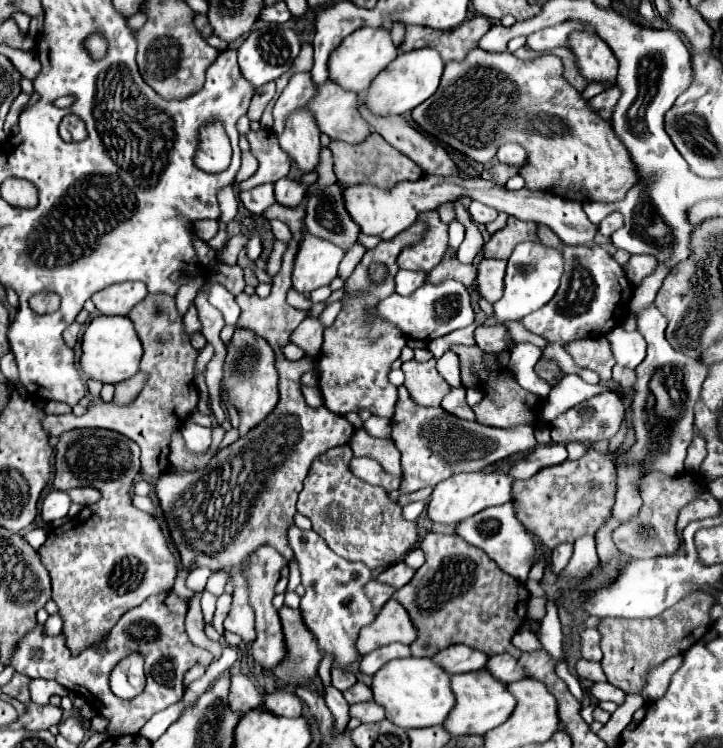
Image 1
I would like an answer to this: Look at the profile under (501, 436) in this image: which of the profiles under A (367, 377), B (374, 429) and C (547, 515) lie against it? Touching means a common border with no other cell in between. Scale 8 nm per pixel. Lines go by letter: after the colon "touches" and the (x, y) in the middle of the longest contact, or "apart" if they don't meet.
A: touches (395, 403)
B: touches (391, 428)
C: apart

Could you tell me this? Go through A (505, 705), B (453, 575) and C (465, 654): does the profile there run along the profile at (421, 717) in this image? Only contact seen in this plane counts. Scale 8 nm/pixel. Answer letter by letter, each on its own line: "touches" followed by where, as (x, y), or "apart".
A: touches (454, 699)
B: touches (422, 656)
C: touches (441, 667)

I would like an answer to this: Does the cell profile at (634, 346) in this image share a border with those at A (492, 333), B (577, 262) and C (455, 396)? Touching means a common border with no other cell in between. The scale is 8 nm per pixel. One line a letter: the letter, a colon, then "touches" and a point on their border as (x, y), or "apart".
A: apart
B: touches (612, 328)
C: apart

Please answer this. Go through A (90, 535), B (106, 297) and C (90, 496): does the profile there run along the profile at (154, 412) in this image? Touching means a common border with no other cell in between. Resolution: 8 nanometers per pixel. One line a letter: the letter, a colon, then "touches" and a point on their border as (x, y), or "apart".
A: touches (114, 431)
B: touches (137, 303)
C: apart

